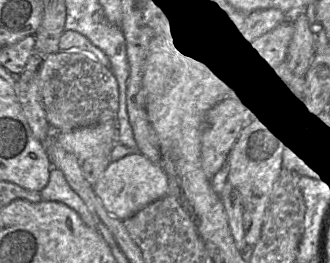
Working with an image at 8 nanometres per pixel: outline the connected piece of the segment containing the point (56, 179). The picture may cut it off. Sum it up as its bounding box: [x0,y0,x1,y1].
[40,168,96,229]

